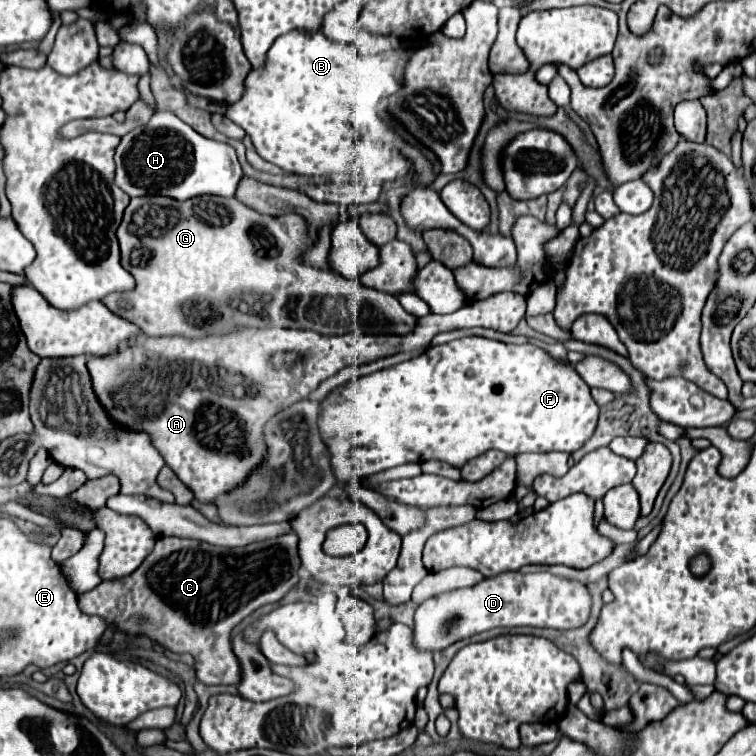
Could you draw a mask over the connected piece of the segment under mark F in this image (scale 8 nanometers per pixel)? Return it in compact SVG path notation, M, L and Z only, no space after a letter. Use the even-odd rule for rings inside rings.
M464 337L458 341L450 341L438 347L430 347L426 349L422 355L398 363L394 367L370 373L366 377L358 377L346 385L342 385L342 389L334 389L320 407L320 417L318 417L318 429L320 429L320 437L322 443L326 445L328 453L330 453L330 467L334 477L344 483L350 479L360 479L360 477L368 477L404 463L422 463L428 459L438 459L438 461L446 461L452 467L462 467L466 465L470 459L490 451L490 449L498 449L504 451L506 455L518 455L518 453L548 453L548 451L564 451L564 453L574 453L578 451L594 433L594 427L598 423L598 405L590 395L590 387L580 379L578 373L574 373L572 365L562 365L556 363L546 351L526 343L526 345L506 345L500 341L490 341L490 339L482 339L482 337Z

